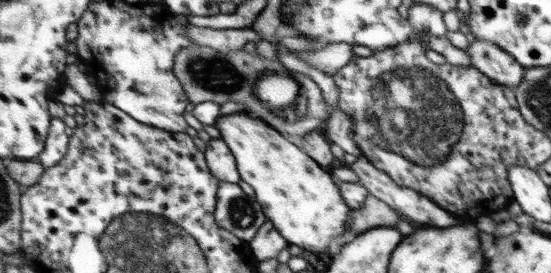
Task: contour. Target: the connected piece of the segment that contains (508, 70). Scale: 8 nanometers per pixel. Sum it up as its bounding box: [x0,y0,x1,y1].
[465,39,525,90]

